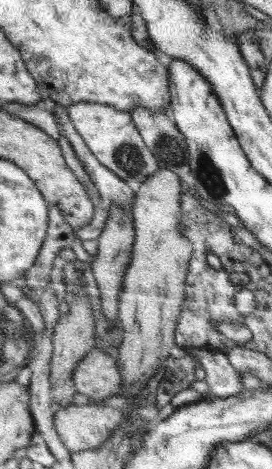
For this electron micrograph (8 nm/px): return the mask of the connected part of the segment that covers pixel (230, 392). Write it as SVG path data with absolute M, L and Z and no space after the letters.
M181 347L187 357L191 357L203 368L205 382L211 389L211 397L238 396L243 393L239 372L232 368L227 356L221 351L208 347Z

